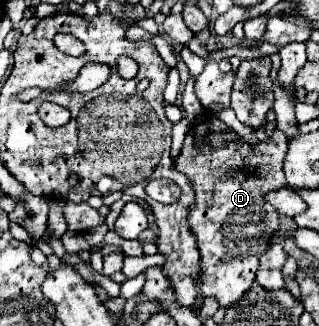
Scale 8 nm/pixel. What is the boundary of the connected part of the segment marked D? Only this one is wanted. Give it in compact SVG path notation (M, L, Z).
M196 37L188 43L188 49L206 61L204 73L196 77L194 93L210 117L194 123L186 133L182 153L176 159L176 169L188 177L196 195L188 209L188 225L196 235L196 245L200 251L200 295L214 295L226 309L232 305L232 301L240 301L240 297L254 283L258 259L268 249L270 239L280 225L278 213L264 201L264 193L286 185L282 161L288 147L288 137L276 129L270 139L248 145L222 121L218 121L216 113L230 107L228 97L234 73L220 73L218 63L208 61L208 49L204 49Z

